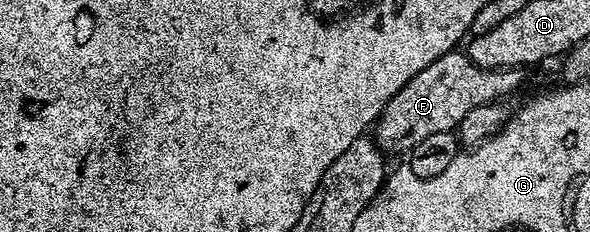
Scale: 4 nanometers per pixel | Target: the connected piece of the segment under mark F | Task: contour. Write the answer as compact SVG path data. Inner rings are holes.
M451 50L445 52L436 62L432 62L424 70L420 70L407 82L401 90L396 93L390 101L382 108L382 115L376 121L378 136L376 143L383 153L390 152L409 153L410 149L416 146L428 134L440 134L441 132L454 132L476 106L485 104L497 104L505 101L505 96L510 96L522 84L522 68L481 68L470 61L469 56L462 50Z

